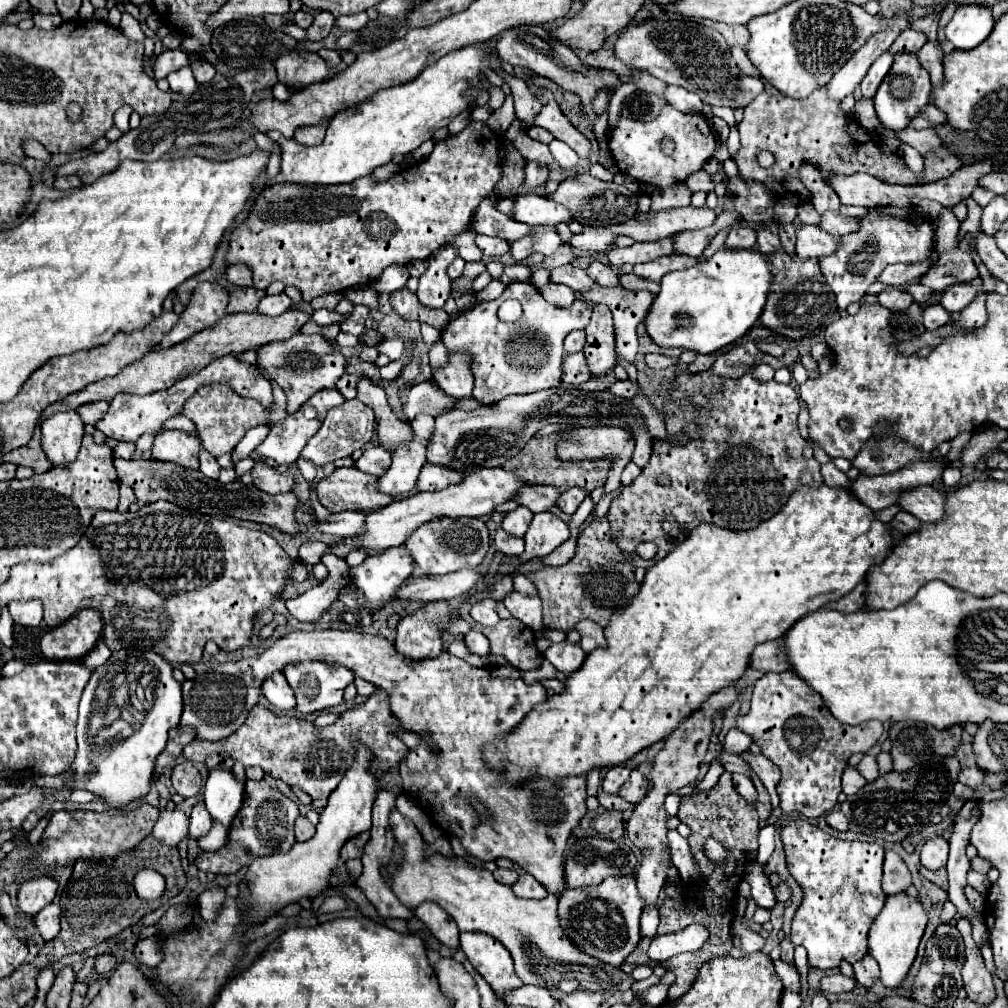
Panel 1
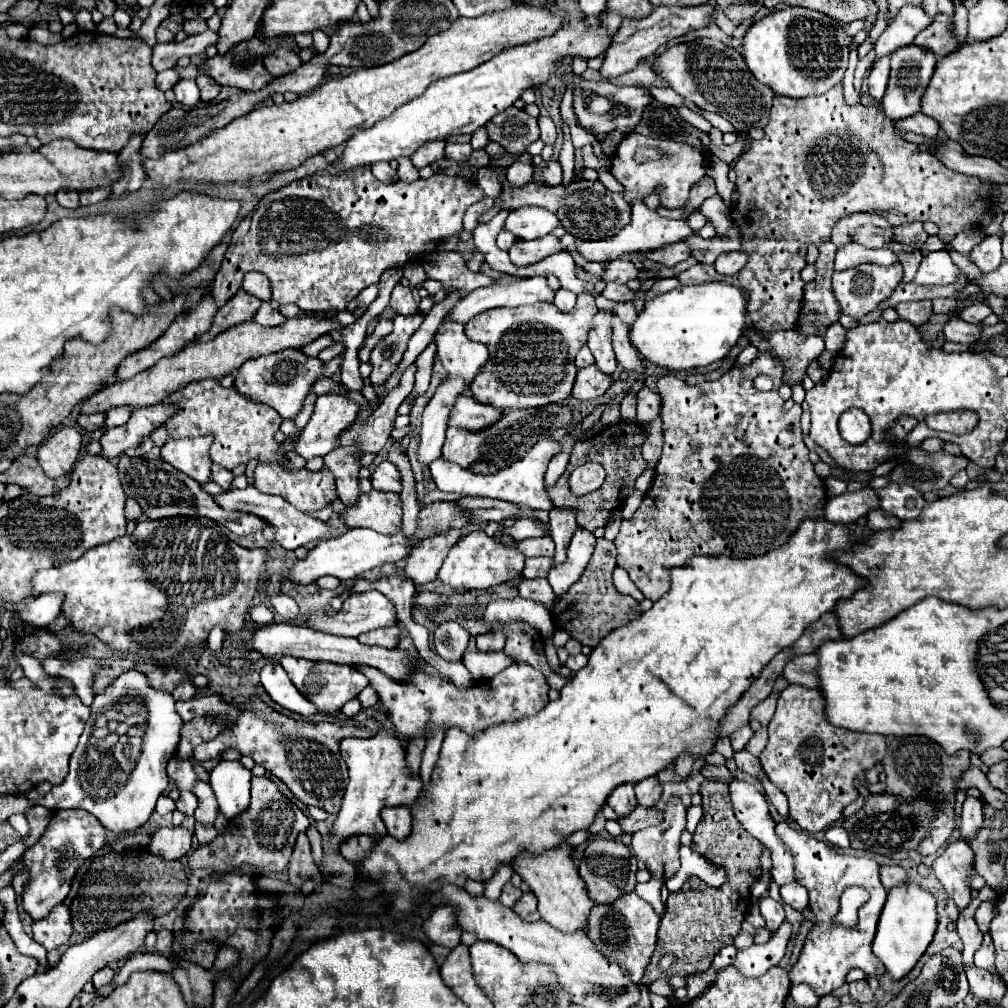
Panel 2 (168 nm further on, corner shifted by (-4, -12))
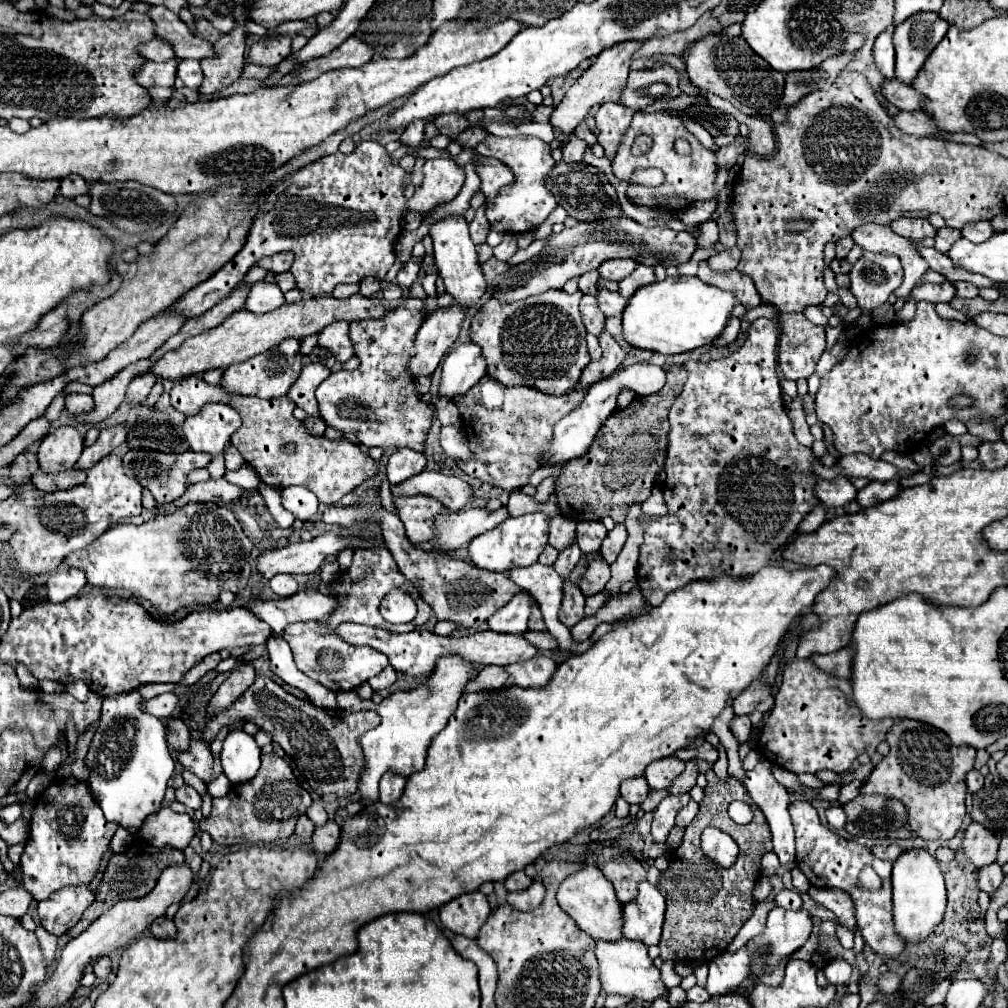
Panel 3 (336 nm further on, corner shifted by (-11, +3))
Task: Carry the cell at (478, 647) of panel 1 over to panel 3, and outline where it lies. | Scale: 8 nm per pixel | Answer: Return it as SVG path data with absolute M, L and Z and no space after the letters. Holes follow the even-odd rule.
M519 593L513 597L503 609L499 609L489 621L489 629L497 633L523 633L527 631L527 617L531 615L531 597L527 593Z

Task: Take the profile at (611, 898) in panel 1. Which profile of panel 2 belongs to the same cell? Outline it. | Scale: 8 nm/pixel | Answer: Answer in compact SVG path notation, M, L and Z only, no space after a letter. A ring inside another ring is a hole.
M630 892L626 896L620 896L614 904L606 906L598 904L596 908L592 908L584 932L604 956L618 962L624 970L628 970L636 984L642 984L644 970L656 948L658 926L660 926L660 916L654 912L654 908L648 902L644 902L636 892Z

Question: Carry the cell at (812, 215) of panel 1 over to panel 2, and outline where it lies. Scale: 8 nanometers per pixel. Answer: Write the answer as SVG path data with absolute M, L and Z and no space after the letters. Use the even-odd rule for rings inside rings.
M822 242L818 244L818 250L820 250L820 256L816 260L818 276L804 288L800 324L796 328L800 334L806 336L814 336L820 326L830 326L840 318L840 304L836 304L836 296L832 292L834 256L838 248L832 242Z

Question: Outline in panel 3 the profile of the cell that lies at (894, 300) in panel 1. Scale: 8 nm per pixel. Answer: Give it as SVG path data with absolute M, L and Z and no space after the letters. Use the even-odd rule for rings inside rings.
M945 281L941 285L935 285L935 283L921 283L917 285L913 291L911 291L911 297L915 301L929 301L933 305L937 303L949 303L953 297L955 297L955 287L953 283Z

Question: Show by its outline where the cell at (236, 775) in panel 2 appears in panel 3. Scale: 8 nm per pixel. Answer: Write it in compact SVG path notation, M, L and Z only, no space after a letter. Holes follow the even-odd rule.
M241 729L231 731L223 741L221 751L221 765L223 773L231 781L231 785L241 785L251 781L259 771L261 749L257 747L255 739Z

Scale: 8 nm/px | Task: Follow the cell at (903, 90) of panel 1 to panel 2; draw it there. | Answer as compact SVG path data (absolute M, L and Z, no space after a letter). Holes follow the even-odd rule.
M908 44L904 48L898 48L898 52L890 54L890 82L882 98L882 108L890 120L900 120L920 112L920 100L932 78L934 66L936 66L936 56L932 56L932 52L916 44Z

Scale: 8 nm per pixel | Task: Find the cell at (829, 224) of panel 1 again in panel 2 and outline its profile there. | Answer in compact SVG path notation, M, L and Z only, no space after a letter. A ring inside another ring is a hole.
M862 226L856 236L854 242L868 246L868 248L882 248L888 242L894 242L894 230L892 228L878 228L878 226Z

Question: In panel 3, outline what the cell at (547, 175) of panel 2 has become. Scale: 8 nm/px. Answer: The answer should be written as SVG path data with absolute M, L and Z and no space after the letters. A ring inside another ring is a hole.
M571 135L569 141L561 147L563 151L563 161L571 161L571 163L579 163L583 153L587 149L587 143L583 139L579 139L577 135Z

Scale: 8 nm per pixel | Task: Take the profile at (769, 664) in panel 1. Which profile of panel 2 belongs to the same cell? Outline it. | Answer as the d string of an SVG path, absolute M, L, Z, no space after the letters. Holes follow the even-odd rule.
M806 654L806 656L796 656L790 660L784 668L784 678L790 684L800 684L804 688L820 688L820 678L818 678L818 656L816 654Z

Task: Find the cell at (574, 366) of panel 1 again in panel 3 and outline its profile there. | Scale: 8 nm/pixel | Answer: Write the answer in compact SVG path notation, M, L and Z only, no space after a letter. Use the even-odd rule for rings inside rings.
M603 331L598 339L601 347L603 347L603 355L601 355L601 359L591 361L583 369L581 385L593 385L601 379L611 377L613 373L617 373L617 369L623 367L623 361L625 361L627 353L619 347L619 343L607 331Z

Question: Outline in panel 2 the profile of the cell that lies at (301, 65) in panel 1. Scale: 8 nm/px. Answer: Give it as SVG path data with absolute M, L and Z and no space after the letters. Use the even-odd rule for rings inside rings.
M278 48L274 50L272 54L268 54L264 60L262 60L264 68L272 74L272 76L284 76L288 72L294 72L296 68L302 66L298 54L294 50L288 50L288 48Z

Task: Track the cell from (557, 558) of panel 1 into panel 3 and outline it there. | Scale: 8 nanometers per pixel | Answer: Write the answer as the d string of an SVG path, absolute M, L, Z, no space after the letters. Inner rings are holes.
M533 563L529 567L515 567L509 571L509 577L535 597L535 601L541 607L543 621L549 633L559 643L559 649L585 653L591 647L587 645L587 641L573 641L571 631L557 617L561 607L561 595L563 595L563 579L553 567L541 563Z

